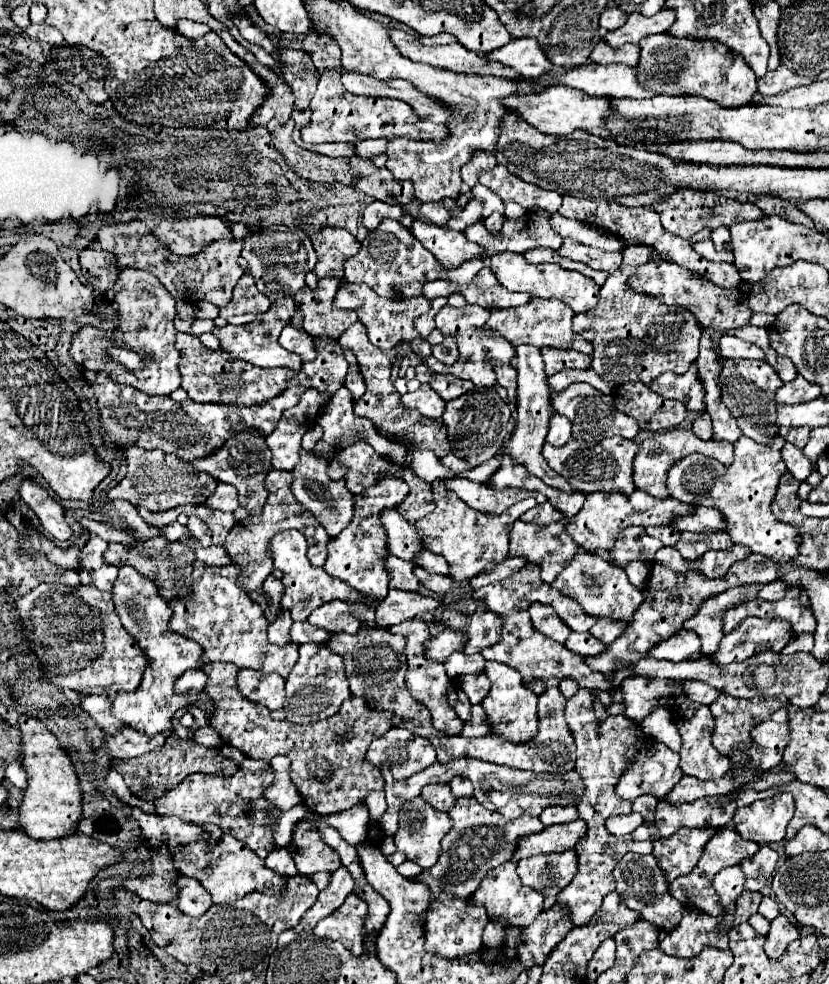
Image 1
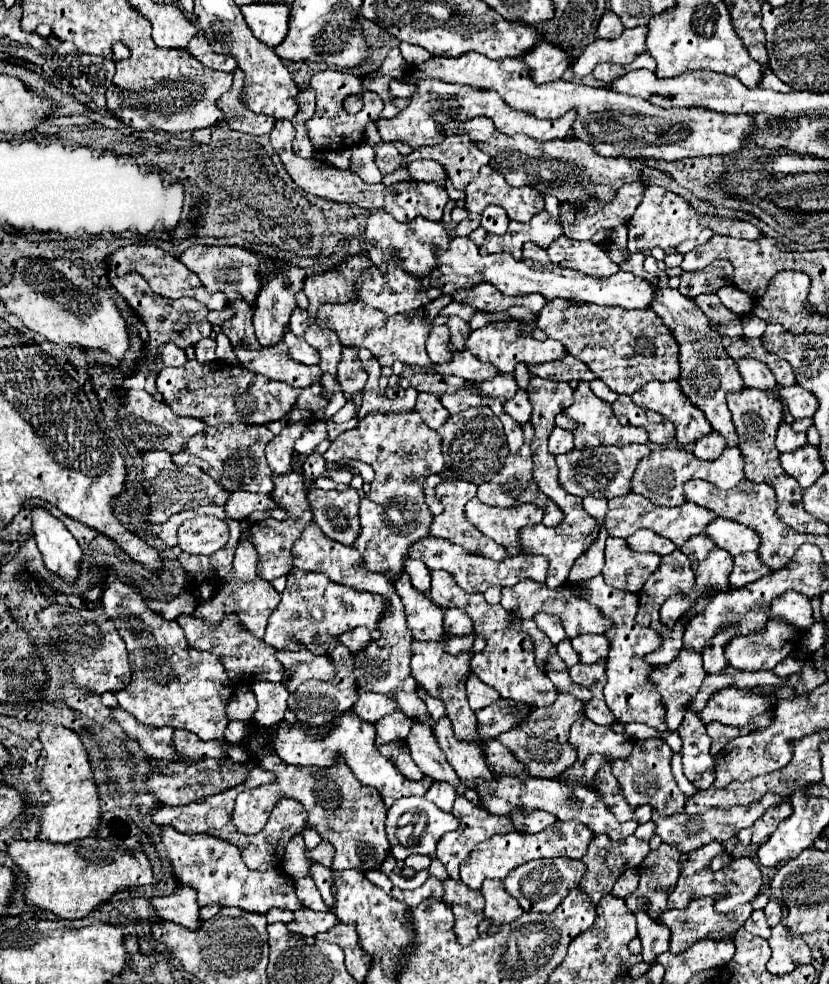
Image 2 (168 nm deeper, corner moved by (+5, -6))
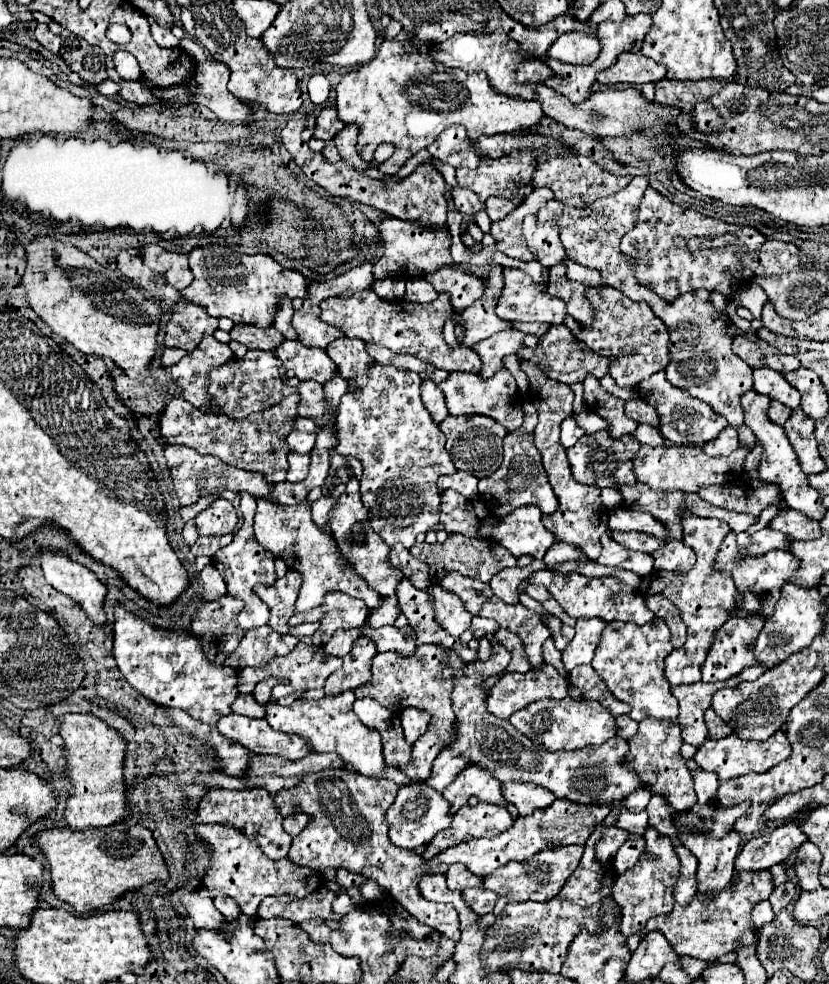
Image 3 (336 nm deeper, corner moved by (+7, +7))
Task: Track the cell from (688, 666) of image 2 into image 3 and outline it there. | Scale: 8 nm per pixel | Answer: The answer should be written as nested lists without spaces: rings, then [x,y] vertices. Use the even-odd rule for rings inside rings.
[[[684,515],[684,543],[694,549],[696,553],[696,565],[688,573],[666,573],[660,571],[654,575],[648,575],[642,579],[638,591],[644,593],[662,593],[668,597],[680,611],[680,617],[684,625],[688,627],[688,637],[686,643],[680,649],[674,649],[666,659],[666,669],[664,677],[670,685],[678,683],[694,683],[700,681],[700,663],[704,663],[704,655],[708,651],[708,643],[712,641],[712,631],[720,627],[728,619],[728,611],[734,607],[734,597],[736,597],[736,587],[734,579],[728,571],[718,571],[716,569],[716,557],[720,551],[720,545],[724,537],[728,535],[730,527],[728,523],[720,519],[700,519],[694,515]]]

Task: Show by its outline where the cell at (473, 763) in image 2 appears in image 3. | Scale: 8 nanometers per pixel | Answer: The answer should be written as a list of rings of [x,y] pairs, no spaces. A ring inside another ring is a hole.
[[[468,763],[452,781],[452,785],[444,791],[446,801],[452,805],[452,813],[456,813],[472,795],[480,797],[480,801],[484,803],[494,805],[506,803],[506,799],[500,793],[500,781],[476,763]]]

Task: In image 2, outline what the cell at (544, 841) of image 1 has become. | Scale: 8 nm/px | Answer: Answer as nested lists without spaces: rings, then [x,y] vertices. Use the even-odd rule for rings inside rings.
[[[556,822],[550,828],[544,828],[542,832],[536,834],[526,834],[526,832],[508,832],[508,834],[496,834],[488,842],[482,842],[470,852],[470,856],[460,864],[460,880],[472,888],[480,890],[482,882],[492,878],[492,880],[502,880],[508,876],[510,870],[534,860],[534,858],[552,858],[552,856],[566,856],[566,858],[582,858],[586,854],[586,848],[590,840],[594,838],[594,832],[586,824],[578,822]]]

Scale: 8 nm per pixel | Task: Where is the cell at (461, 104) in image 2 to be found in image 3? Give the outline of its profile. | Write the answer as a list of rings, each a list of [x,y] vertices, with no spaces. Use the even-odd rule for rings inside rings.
[[[406,31],[392,41],[384,41],[370,63],[364,63],[342,77],[336,85],[336,107],[344,123],[360,127],[358,151],[364,161],[372,161],[380,143],[396,145],[394,155],[378,165],[378,169],[388,175],[394,175],[408,157],[428,147],[440,131],[450,125],[464,125],[468,135],[478,139],[480,135],[530,129],[544,117],[540,101],[508,97],[494,91],[486,73],[466,73],[434,63],[428,59],[428,45],[416,41],[416,37]]]

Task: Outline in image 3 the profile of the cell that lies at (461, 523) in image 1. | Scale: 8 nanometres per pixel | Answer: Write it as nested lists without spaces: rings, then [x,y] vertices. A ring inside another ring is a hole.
[[[446,489],[442,493],[440,523],[446,533],[462,533],[472,539],[482,539],[482,535],[478,533],[480,519],[474,513],[472,501],[452,489]]]

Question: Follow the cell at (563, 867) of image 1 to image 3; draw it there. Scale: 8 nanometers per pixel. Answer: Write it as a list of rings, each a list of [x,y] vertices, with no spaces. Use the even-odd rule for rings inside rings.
[[[568,845],[568,847],[558,847],[558,849],[544,849],[536,855],[532,855],[526,861],[510,861],[502,867],[498,867],[492,875],[484,879],[484,887],[490,891],[496,891],[502,895],[508,903],[512,901],[548,901],[552,899],[560,887],[566,883],[566,879],[574,873],[574,869],[580,863],[580,857],[584,853],[584,847],[580,845]]]

